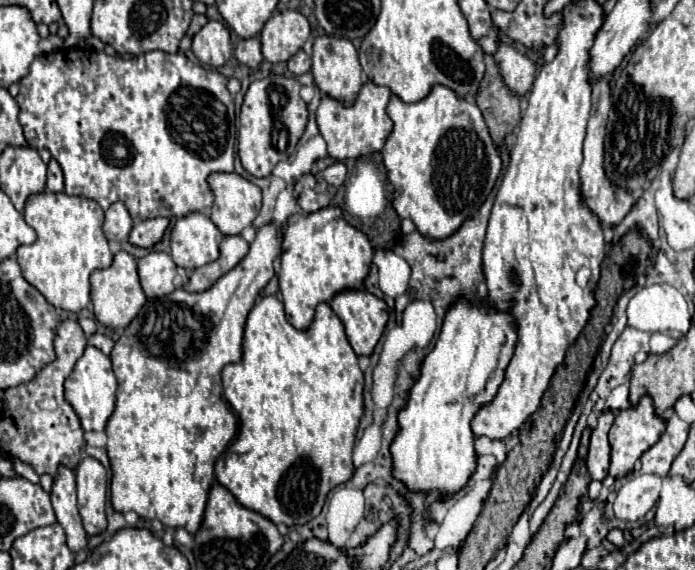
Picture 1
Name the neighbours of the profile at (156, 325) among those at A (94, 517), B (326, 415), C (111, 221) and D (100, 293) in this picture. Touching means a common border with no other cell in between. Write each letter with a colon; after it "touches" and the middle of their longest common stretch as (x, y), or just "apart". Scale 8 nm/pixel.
A: touches (109, 480)
B: touches (223, 390)
C: apart
D: touches (135, 316)

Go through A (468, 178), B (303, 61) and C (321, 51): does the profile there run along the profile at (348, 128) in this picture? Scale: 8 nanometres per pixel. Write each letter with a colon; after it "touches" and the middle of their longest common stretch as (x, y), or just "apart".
A: touches (391, 121)
B: apart
C: touches (343, 103)

